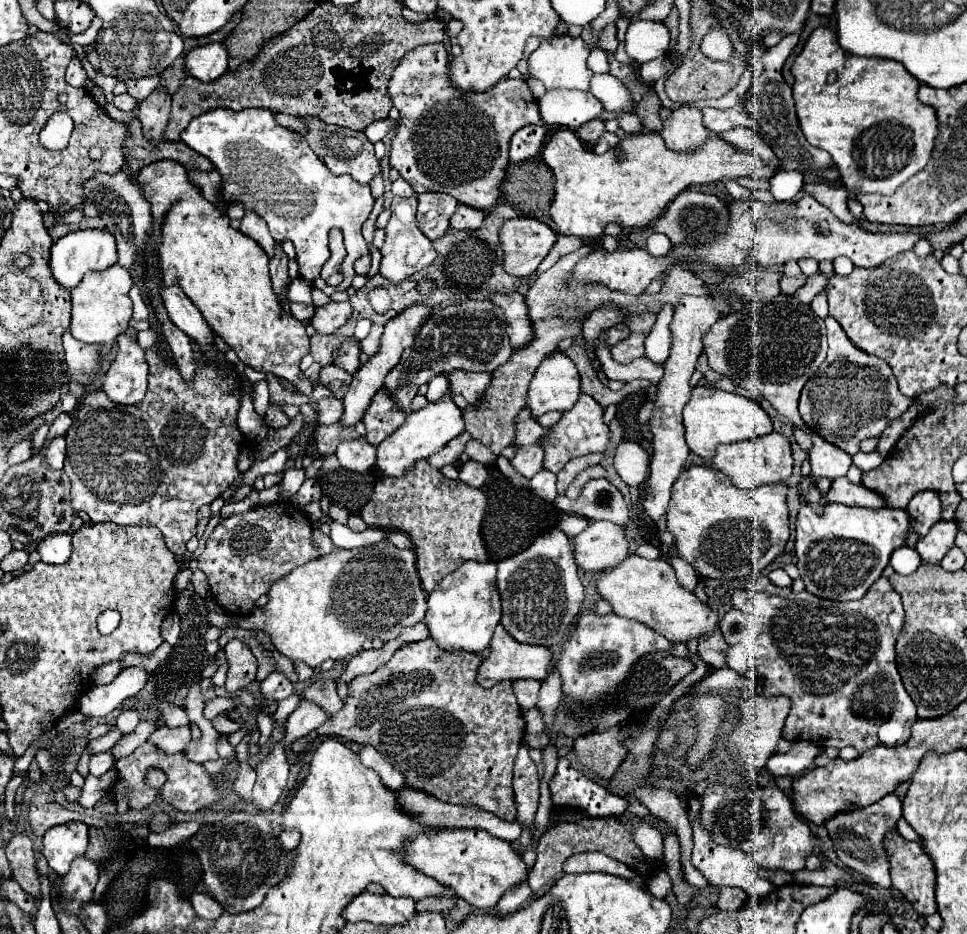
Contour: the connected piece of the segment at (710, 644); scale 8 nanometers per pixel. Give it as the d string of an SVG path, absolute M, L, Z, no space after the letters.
M721 631L705 633L703 637L699 637L697 653L707 665L711 665L711 667L727 667L725 651L727 651L727 643L725 643Z

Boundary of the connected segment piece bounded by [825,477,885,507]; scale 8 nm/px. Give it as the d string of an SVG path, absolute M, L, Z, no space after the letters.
M845 477L833 481L831 489L825 493L825 501L863 505L863 507L885 507L885 501L881 497L877 497L877 493L863 489L863 485L855 485Z

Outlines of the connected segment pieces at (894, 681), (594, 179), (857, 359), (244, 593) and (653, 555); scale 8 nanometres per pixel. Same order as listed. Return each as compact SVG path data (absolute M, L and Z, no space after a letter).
M881 577L859 601L831 601L815 597L809 591L789 593L787 597L757 593L751 589L735 591L733 609L753 615L765 623L765 649L757 649L751 657L757 673L765 677L767 695L787 695L793 705L785 721L783 737L789 741L811 741L819 747L843 749L853 745L857 751L873 747L897 747L907 743L911 727L917 721L917 709L907 695L895 661L895 641L901 633L905 611L899 593Z
M555 129L545 147L543 159L555 175L555 199L551 207L551 223L557 235L577 235L581 239L597 239L611 221L627 229L647 227L665 207L689 185L727 181L737 177L773 177L773 169L751 153L729 147L719 137L711 137L703 149L695 153L675 153L667 149L659 133L631 135L605 155L587 151L577 135L569 129Z
M827 317L825 325L829 351L823 365L801 391L799 413L811 431L819 433L825 441L837 445L845 453L855 455L861 441L879 437L889 423L899 419L913 405L913 399L899 391L887 361L859 349L833 317Z
M273 503L255 507L243 515L221 519L205 551L197 559L197 567L207 575L213 599L229 615L247 615L255 609L257 599L265 595L275 581L291 573L295 567L319 557L311 545L311 521L291 503Z
M639 543L639 547L637 547L637 551L635 551L635 555L639 555L639 557L645 557L645 559L659 559L659 547L655 547L655 545L651 545L651 543Z

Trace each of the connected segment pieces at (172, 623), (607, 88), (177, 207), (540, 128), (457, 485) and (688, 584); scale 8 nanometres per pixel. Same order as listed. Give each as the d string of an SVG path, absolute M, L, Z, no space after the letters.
M169 613L161 625L161 635L169 645L175 645L179 639L179 615L177 613Z
M593 75L591 89L589 89L605 107L605 111L617 111L617 113L631 113L635 109L635 103L631 99L629 89L613 75Z
M169 159L155 161L147 167L143 167L137 177L179 177L179 185L183 185L183 193L179 193L179 199L171 205L171 209L165 213L163 223L161 223L159 257L161 257L163 285L179 283L183 293L201 311L203 319L211 325L211 329L239 355L241 363L253 367L255 371L273 373L281 379L287 379L303 395L311 395L309 381L297 383L299 363L311 351L309 337L305 333L305 325L281 307L281 303L271 287L271 277L269 277L269 269L267 269L269 255L255 243L255 239L251 239L249 235L245 235L239 229L233 229L229 225L229 217L203 197L201 189L189 181L187 169L181 163L169 161Z
M527 125L519 129L511 137L509 143L509 159L511 161L523 161L523 157L531 157L531 153L539 153L545 137L547 137L547 127L545 125Z
M427 459L415 461L403 477L385 477L375 485L373 497L361 511L367 527L397 529L411 537L417 555L417 573L423 589L429 593L447 573L461 563L475 559L487 561L481 541L481 521L485 517L487 497L463 481L447 479Z
M673 557L673 559L671 559L671 567L673 567L675 573L677 573L679 585L685 587L685 589L689 589L689 591L693 591L695 585L699 583L699 575L695 573L695 569L693 569L685 559L681 559L681 557Z

